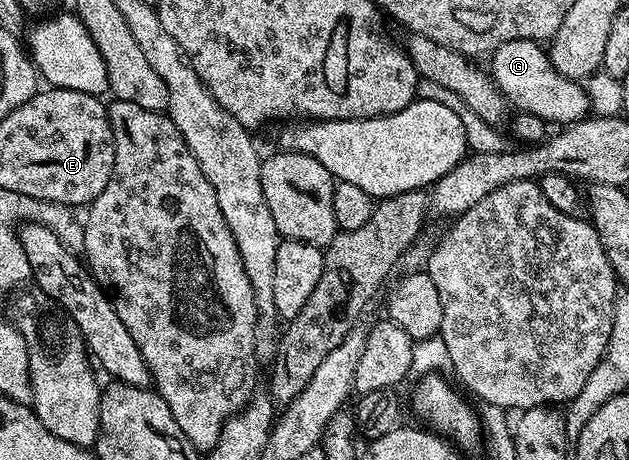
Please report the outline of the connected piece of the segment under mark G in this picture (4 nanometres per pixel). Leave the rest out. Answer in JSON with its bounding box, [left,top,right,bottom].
[490,38,590,125]

